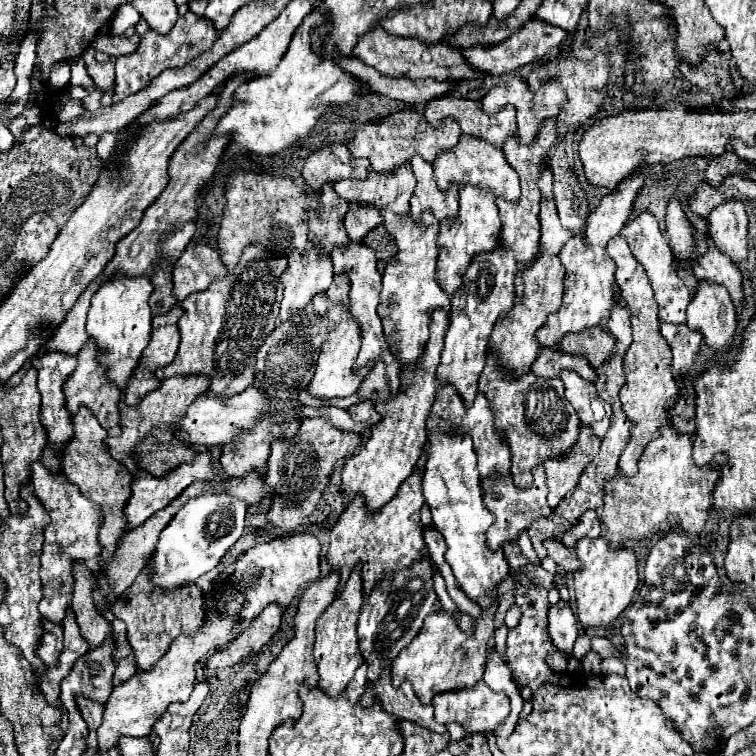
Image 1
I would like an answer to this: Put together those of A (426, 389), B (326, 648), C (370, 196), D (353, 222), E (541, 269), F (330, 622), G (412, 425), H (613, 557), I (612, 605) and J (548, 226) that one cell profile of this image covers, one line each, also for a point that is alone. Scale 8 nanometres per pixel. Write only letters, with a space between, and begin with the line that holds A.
A G
B F
C
D
E J
H I

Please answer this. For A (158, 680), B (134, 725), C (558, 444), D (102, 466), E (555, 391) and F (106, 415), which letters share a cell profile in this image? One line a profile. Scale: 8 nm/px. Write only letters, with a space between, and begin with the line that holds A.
A B
C E
D
F

